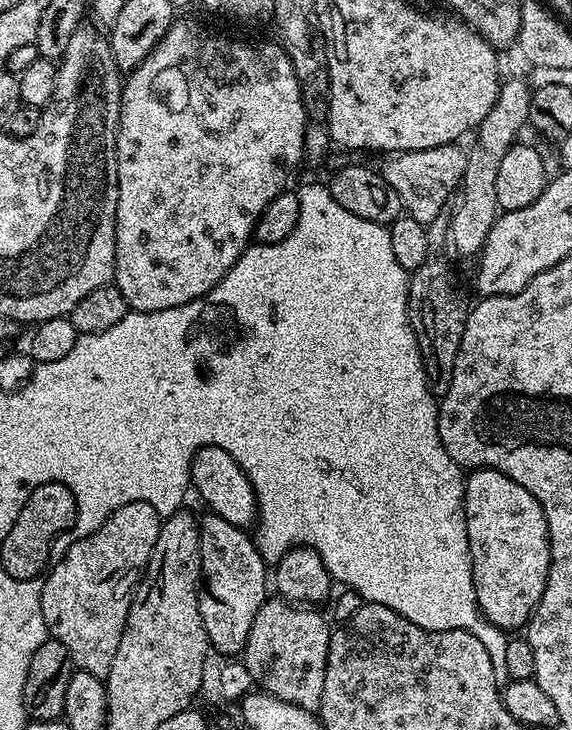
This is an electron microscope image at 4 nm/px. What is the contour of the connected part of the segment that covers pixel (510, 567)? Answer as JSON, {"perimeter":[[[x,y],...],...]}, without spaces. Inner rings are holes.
{"perimeter":[[[478,468],[464,482],[464,517],[480,615],[495,628],[523,629],[540,604],[552,561],[542,506],[506,474]]]}

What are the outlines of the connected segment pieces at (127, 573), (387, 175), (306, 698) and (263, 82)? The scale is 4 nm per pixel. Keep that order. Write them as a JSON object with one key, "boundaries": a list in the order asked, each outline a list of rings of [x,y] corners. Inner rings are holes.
{"boundaries":[[[[132,500],[129,504],[113,507],[112,516],[96,532],[74,542],[62,559],[43,577],[44,585],[40,595],[42,618],[51,639],[62,642],[70,654],[73,665],[79,671],[107,678],[110,666],[114,666],[114,654],[118,654],[118,642],[122,642],[124,627],[130,614],[132,597],[140,586],[140,579],[148,568],[158,542],[162,523],[159,507],[145,500]]],[[[459,143],[443,144],[426,150],[401,152],[393,155],[382,167],[382,175],[386,183],[392,187],[394,194],[402,202],[404,212],[413,216],[418,222],[426,226],[440,216],[440,211],[448,204],[448,199],[457,195],[460,179],[466,170],[467,151]]],[[[283,598],[275,599],[265,599],[258,614],[254,614],[254,626],[250,626],[242,663],[265,693],[315,713],[322,698],[322,682],[326,678],[326,658],[332,632],[327,622],[316,613],[319,611],[291,604]]],[[[177,19],[152,53],[132,72],[127,73],[120,93],[120,126],[116,129],[118,166],[118,210],[116,211],[116,275],[114,283],[133,312],[157,312],[199,300],[236,265],[254,236],[256,220],[279,192],[285,191],[288,171],[305,159],[304,129],[306,113],[294,66],[279,43],[251,44],[231,40],[203,28],[196,20]]]]}

